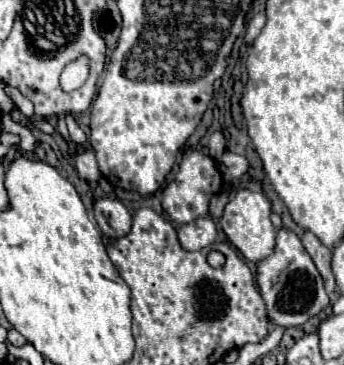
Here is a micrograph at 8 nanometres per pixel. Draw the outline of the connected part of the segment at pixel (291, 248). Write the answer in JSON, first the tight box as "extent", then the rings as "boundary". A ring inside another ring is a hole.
{"extent":[256,229,328,327],"boundary":[[[290,229],[278,231],[274,253],[258,263],[256,281],[260,295],[266,303],[268,317],[276,325],[298,327],[328,307],[328,295],[324,291],[322,277],[316,265],[312,263],[310,255],[304,251],[302,241]]]}

